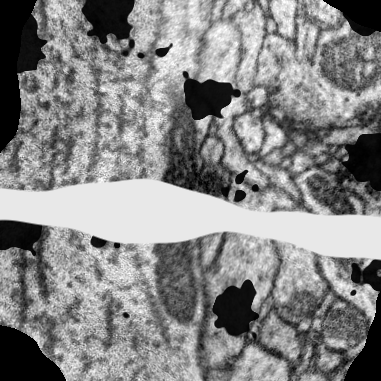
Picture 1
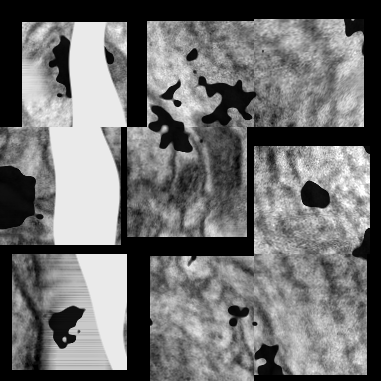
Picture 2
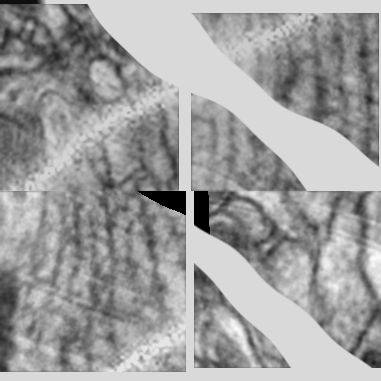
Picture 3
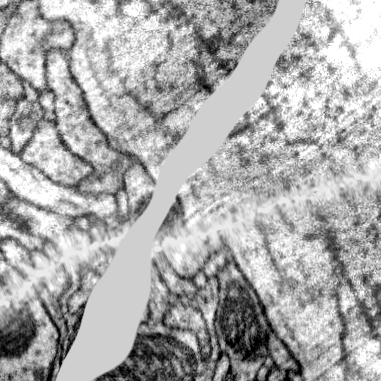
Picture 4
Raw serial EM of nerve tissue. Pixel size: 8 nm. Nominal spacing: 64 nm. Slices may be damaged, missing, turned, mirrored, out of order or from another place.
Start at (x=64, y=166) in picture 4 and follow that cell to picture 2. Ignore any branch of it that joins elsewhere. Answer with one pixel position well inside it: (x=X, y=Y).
(x=23, y=160)

